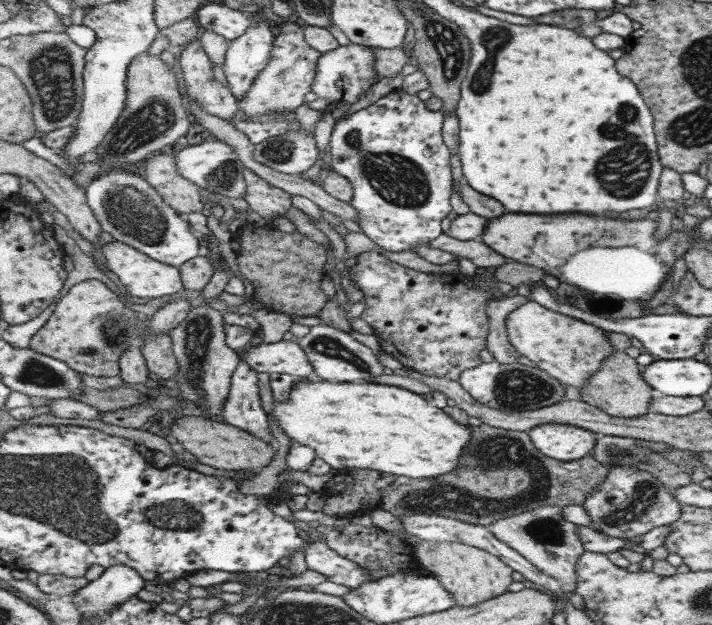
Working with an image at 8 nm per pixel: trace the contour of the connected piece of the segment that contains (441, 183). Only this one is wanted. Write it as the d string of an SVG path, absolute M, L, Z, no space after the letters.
M402 88L391 91L389 94L381 97L379 100L370 104L368 107L362 108L349 116L343 117L341 121L337 121L333 127L330 137L330 167L339 175L345 177L353 187L352 206L360 211L359 218L361 222L357 224L363 229L363 233L369 236L379 247L393 252L401 252L402 250L411 250L414 246L421 244L430 244L433 240L439 239L443 234L443 219L447 218L453 212L451 206L451 194L453 194L453 174L451 174L451 162L449 156L450 148L447 146L446 140L443 138L444 122L446 116L442 110L433 111L427 108L425 100L421 100L419 96L408 93Z

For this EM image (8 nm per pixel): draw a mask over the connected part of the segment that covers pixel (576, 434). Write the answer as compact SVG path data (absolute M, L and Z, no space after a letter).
M542 424L529 431L535 447L562 461L581 460L590 455L600 436L591 429L570 424Z

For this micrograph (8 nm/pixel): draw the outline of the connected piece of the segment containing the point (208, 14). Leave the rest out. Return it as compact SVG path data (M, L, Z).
M207 2L195 16L199 19L203 31L213 31L228 42L243 36L255 24L255 17L251 19L249 13L233 10L223 2Z

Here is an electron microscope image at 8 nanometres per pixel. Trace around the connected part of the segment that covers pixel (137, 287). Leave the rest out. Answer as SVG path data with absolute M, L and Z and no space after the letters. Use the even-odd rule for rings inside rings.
M117 240L104 244L104 248L108 268L118 276L120 282L132 296L148 300L163 298L163 296L177 294L184 288L181 268L155 260L147 256L147 253L135 249L133 246L122 244Z

